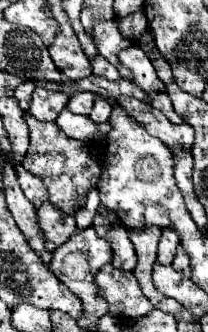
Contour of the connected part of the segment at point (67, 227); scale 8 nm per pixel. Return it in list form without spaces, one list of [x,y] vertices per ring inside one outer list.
[[[45,202],[37,208],[37,224],[41,224],[41,234],[45,236],[45,248],[51,252],[57,250],[69,236],[77,232],[75,216],[65,216],[61,210],[53,208],[51,202]]]

